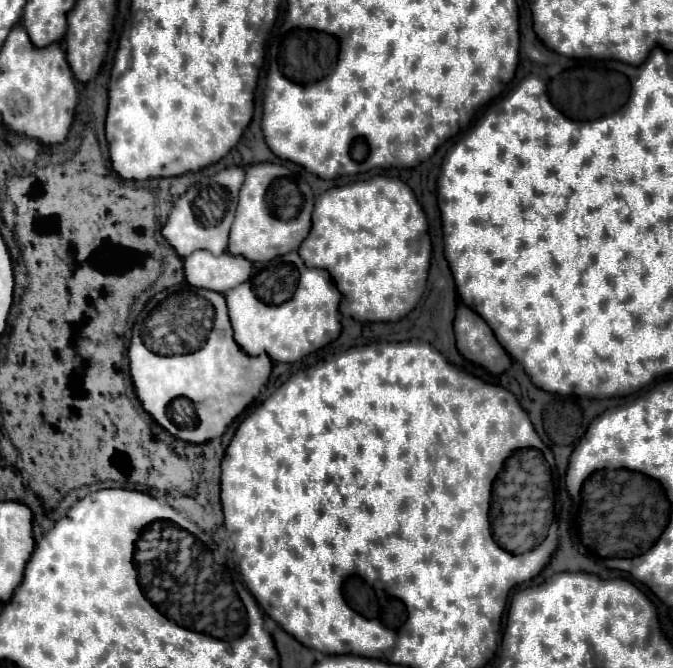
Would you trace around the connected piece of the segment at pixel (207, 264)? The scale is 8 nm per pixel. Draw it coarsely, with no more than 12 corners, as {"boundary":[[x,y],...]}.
{"boundary":[[197,249],[185,259],[193,287],[225,293],[253,263],[229,251]]}

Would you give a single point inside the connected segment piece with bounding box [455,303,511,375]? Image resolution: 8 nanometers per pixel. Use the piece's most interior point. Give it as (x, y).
(475, 339)

